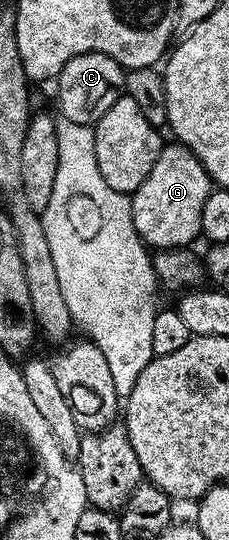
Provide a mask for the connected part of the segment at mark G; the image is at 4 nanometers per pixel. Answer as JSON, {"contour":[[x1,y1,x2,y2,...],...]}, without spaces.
{"contour":[[181,143,163,144,148,179,130,197,132,223,138,232,138,238,151,250,185,249,193,246,194,236,202,232,200,215,204,212,204,199,208,199,212,182,208,171,192,155,187,145]]}

